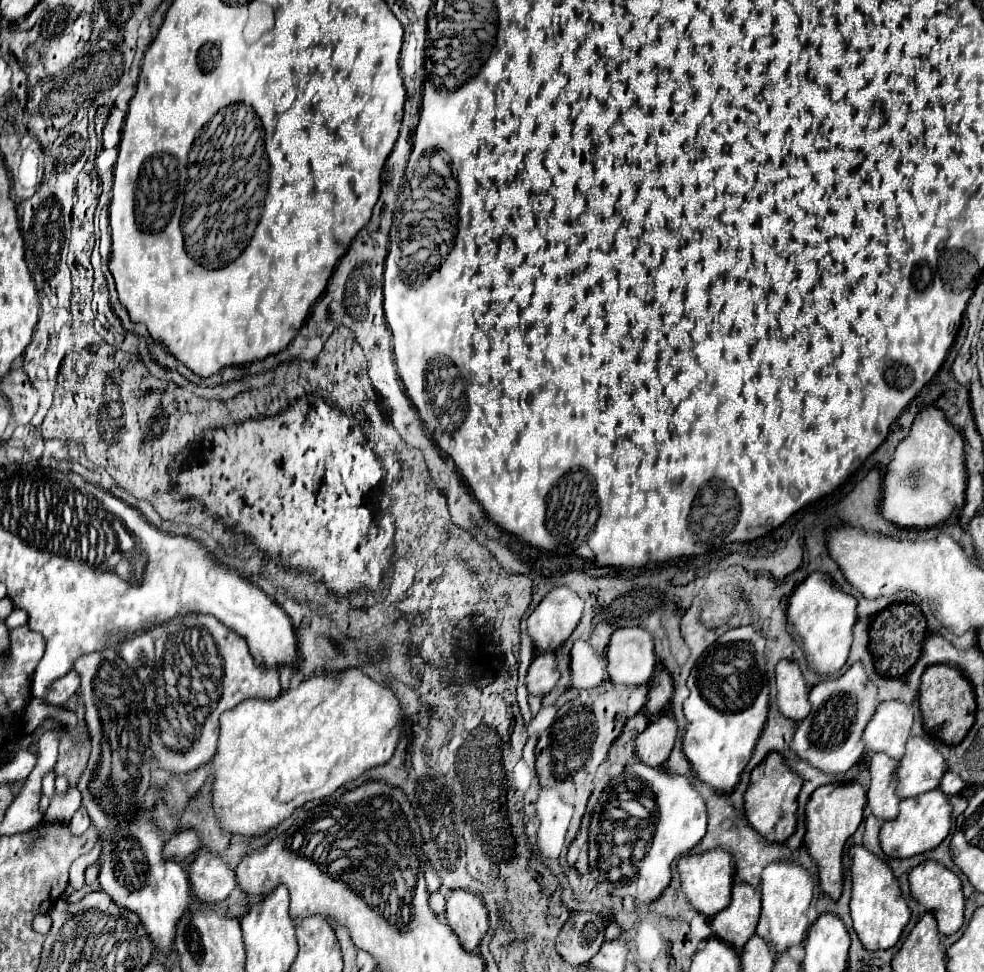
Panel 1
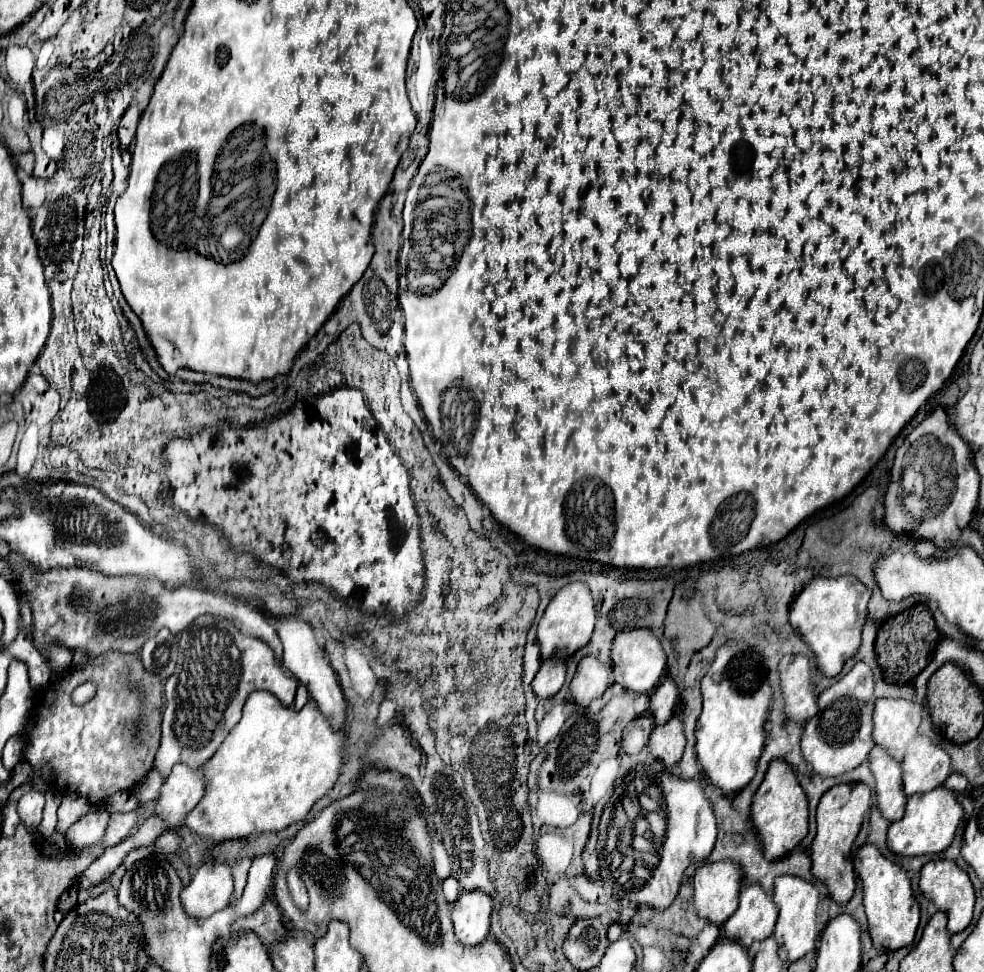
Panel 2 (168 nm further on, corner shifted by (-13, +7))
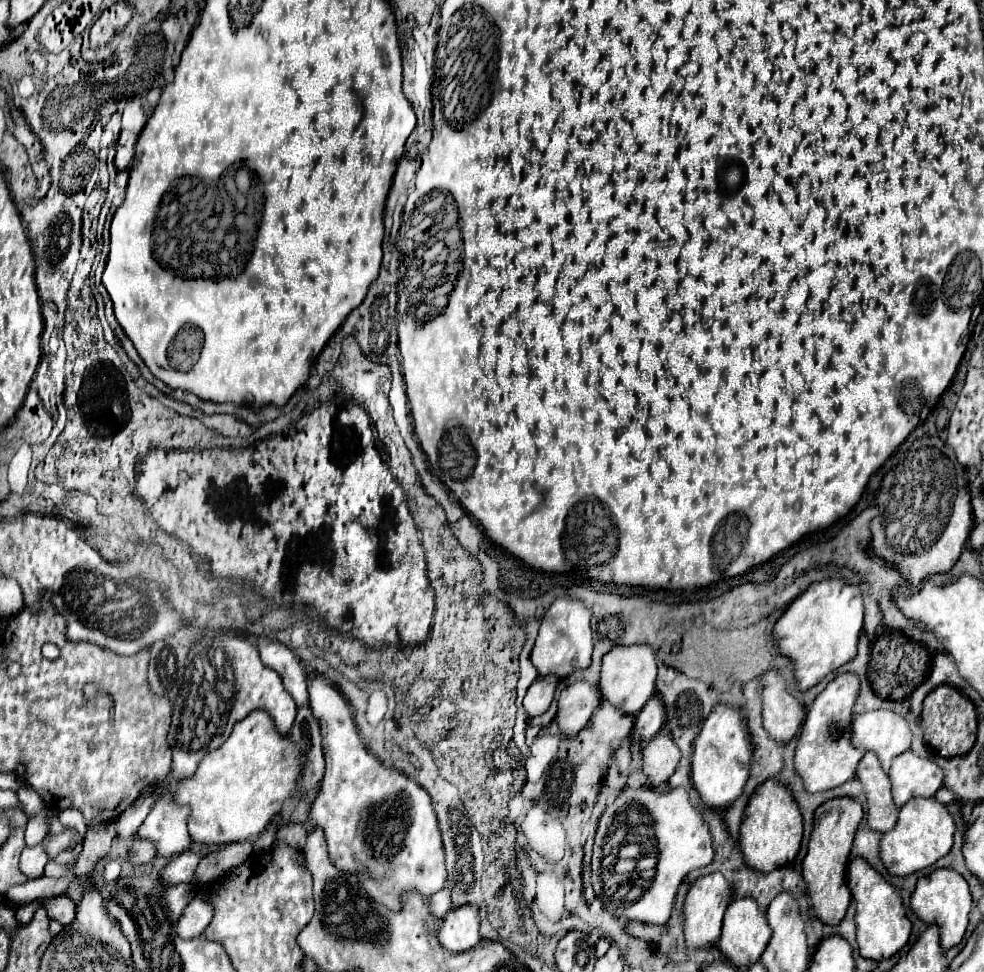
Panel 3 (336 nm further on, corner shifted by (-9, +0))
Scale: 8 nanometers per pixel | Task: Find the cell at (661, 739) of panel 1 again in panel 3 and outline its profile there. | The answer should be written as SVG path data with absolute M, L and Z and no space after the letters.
M658 734L646 748L642 756L642 770L654 788L668 782L680 762L680 750L676 748L670 734Z

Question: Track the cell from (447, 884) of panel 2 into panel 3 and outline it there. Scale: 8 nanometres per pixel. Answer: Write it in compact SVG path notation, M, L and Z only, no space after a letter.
M442 888L440 892L430 896L430 912L434 918L442 918L450 910L450 892L448 888Z

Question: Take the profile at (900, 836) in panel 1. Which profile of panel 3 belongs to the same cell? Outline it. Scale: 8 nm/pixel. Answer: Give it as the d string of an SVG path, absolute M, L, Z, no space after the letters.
M912 798L900 808L898 824L884 834L880 842L880 860L892 876L908 876L944 858L952 848L952 836L954 820L944 804L936 798Z

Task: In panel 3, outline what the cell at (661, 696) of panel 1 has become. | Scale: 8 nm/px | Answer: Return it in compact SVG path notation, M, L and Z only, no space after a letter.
M652 696L648 700L648 704L642 708L640 718L636 714L634 732L640 734L640 740L642 742L650 742L660 732L660 728L664 726L664 720L666 720L664 704L660 702L660 696Z

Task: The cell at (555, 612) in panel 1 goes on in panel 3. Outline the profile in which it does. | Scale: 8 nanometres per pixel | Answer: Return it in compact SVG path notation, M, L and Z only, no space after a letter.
M558 598L542 618L542 628L532 650L532 664L540 676L552 674L556 678L566 678L574 670L586 670L592 656L592 630L590 630L590 610L584 602L576 598Z

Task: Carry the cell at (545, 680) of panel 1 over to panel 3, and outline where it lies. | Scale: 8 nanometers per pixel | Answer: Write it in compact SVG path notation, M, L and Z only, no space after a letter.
M544 676L544 678L538 678L528 688L528 692L524 696L524 710L528 716L532 716L532 718L540 716L550 708L550 702L556 692L556 684L558 684L556 676Z

